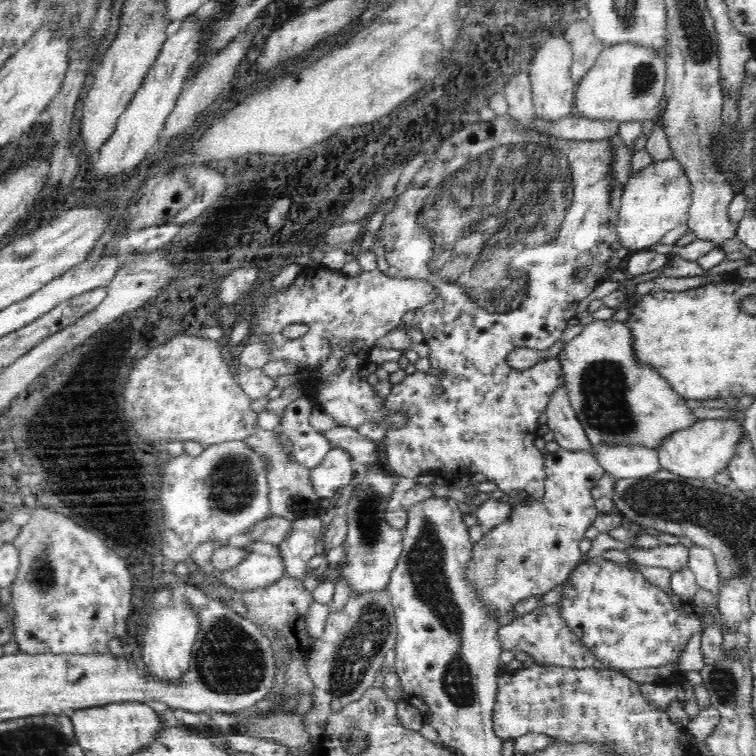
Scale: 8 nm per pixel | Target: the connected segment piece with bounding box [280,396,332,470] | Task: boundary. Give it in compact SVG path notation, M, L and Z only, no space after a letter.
M301 396L284 410L280 424L293 441L296 462L311 470L324 461L332 449L331 441L310 427L309 418L313 410L310 398Z

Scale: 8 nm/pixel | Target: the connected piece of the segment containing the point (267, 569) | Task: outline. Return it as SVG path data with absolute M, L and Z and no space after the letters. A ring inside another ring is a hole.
M251 551L235 568L222 571L219 582L238 591L264 588L280 580L286 572L284 558Z

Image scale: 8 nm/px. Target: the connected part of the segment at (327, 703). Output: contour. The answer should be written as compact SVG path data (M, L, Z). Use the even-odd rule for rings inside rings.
M388 586L350 594L340 610L329 612L324 622L324 634L314 643L308 660L308 671L316 690L312 692L314 706L304 714L304 721L313 743L318 744L322 738L330 714L360 700L364 691L372 687L386 653L395 648L396 639L395 610Z

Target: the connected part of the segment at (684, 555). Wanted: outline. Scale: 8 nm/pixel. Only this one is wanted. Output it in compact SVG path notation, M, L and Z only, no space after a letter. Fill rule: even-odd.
M661 544L651 550L632 548L626 553L630 561L644 566L660 566L668 570L682 570L684 566L689 566L690 548L684 544L666 545Z

